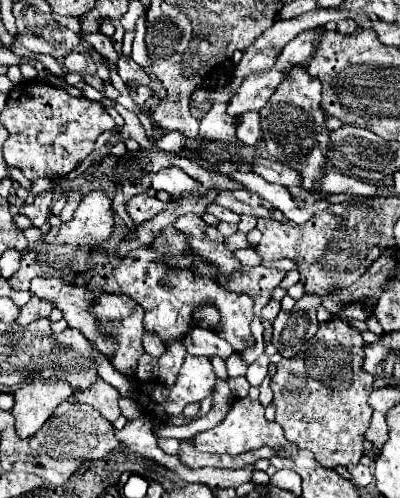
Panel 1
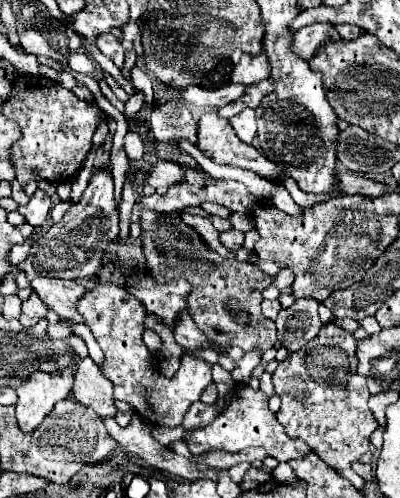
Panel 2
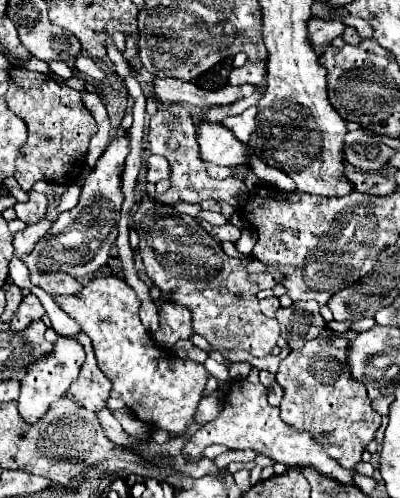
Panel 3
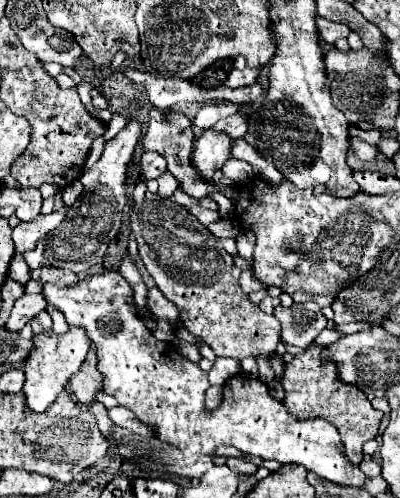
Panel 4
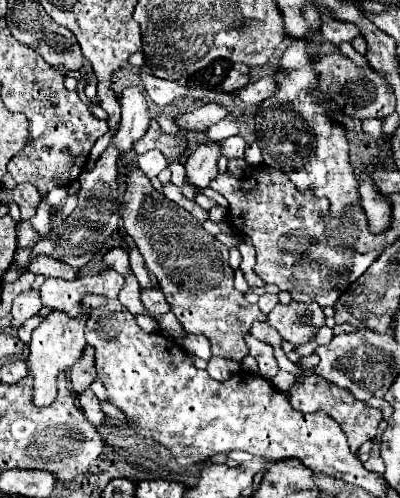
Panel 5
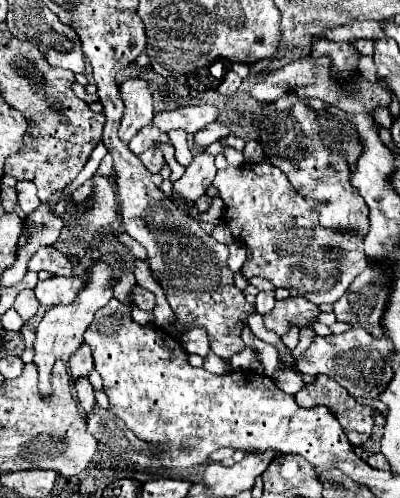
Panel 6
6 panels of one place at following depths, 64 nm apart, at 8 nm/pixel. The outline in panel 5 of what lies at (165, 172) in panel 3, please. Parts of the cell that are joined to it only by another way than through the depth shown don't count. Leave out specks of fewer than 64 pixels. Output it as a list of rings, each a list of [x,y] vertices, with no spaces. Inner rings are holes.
[[[156,150],[140,154],[138,156],[138,164],[140,164],[140,168],[144,168],[144,174],[148,174],[148,178],[158,176],[168,166],[166,156],[162,152],[156,152]]]

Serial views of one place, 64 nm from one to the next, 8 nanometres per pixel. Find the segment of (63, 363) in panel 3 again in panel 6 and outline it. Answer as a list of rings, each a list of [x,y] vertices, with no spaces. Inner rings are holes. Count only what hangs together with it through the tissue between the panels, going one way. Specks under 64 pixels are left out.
[[[98,260],[94,262],[86,274],[84,274],[84,286],[82,290],[78,292],[76,300],[72,304],[58,304],[58,306],[52,306],[42,322],[38,324],[36,328],[36,342],[34,342],[34,362],[38,366],[38,374],[40,374],[40,392],[44,398],[50,396],[50,370],[56,362],[56,358],[60,360],[68,360],[68,356],[72,352],[76,352],[76,348],[84,342],[84,332],[86,328],[92,324],[92,318],[94,318],[94,312],[102,306],[106,306],[112,298],[112,292],[114,292],[114,282],[116,282],[116,272],[114,272],[114,266],[106,260]]]

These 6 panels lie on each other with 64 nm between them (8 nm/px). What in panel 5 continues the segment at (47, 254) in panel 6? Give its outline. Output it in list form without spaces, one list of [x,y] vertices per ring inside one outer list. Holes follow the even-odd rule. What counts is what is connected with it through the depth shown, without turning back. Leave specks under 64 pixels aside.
[[[48,254],[36,256],[36,258],[30,262],[28,270],[34,272],[34,274],[42,274],[42,276],[46,276],[46,278],[66,278],[66,280],[74,280],[74,278],[76,278],[72,266],[64,264],[62,260],[52,258],[52,256],[48,256]]]

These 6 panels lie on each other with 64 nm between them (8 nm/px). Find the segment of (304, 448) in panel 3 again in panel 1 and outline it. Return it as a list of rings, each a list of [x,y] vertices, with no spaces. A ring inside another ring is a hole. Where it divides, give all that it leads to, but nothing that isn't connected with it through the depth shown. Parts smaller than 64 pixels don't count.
[[[246,396],[243,399],[236,399],[226,415],[226,418],[214,426],[214,430],[206,430],[206,432],[200,432],[192,444],[194,448],[198,448],[200,452],[218,452],[218,454],[228,454],[228,456],[236,456],[236,454],[242,454],[242,452],[248,452],[248,450],[256,450],[256,448],[262,448],[262,446],[268,446],[268,448],[282,448],[280,450],[280,456],[282,458],[290,458],[292,456],[292,450],[294,450],[294,456],[296,452],[300,450],[296,444],[290,444],[286,438],[284,438],[284,432],[280,428],[280,424],[276,422],[270,422],[266,420],[264,416],[264,406],[258,402],[258,400],[252,400],[250,396]]]

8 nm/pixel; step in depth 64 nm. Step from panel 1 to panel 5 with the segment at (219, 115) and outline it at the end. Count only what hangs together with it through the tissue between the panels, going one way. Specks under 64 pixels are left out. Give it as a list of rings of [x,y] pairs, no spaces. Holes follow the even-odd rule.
[[[204,142],[192,150],[186,162],[186,186],[200,194],[214,180],[218,166],[216,160],[220,156],[218,142]]]

